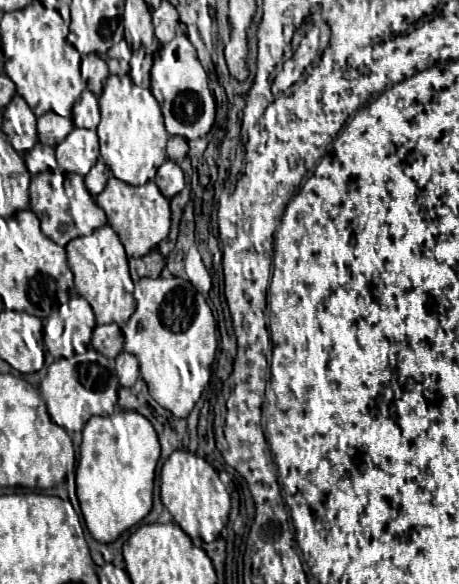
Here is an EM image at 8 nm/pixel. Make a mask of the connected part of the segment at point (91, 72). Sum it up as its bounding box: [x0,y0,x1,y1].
[80,54,110,96]

